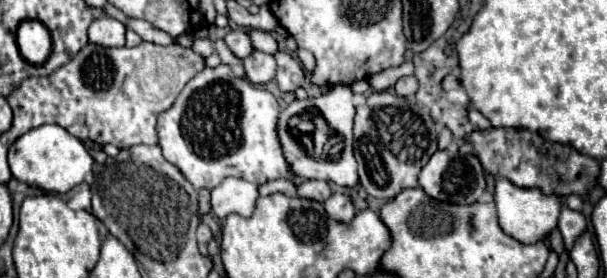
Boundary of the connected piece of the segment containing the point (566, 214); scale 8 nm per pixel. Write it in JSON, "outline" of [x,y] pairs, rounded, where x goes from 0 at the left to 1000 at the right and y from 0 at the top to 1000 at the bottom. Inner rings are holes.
{"outline":[[[926,709],[926,766],[923,766],[923,788],[919,788],[919,817],[926,831],[926,853],[929,853],[929,888],[932,896],[942,896],[949,853],[956,853],[962,831],[965,831],[965,795],[962,795],[962,773],[956,759],[942,759],[936,737],[932,737],[932,716]]]}

